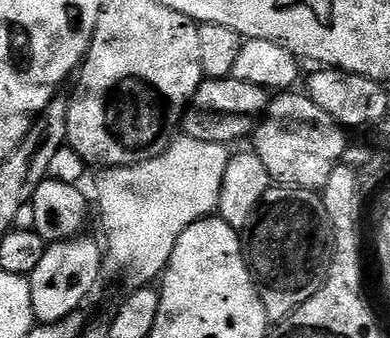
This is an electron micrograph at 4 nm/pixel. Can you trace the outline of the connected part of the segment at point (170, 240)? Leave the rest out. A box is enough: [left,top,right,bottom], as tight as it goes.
[96,136,232,287]

